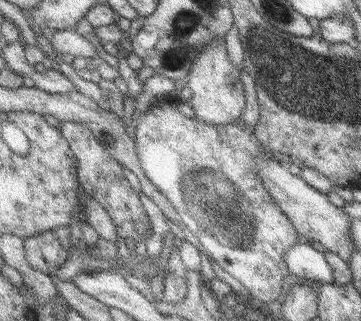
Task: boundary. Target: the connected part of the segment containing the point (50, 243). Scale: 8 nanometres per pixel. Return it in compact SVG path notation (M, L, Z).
M52 231L42 232L25 240L25 252L30 266L45 274L68 264L68 254Z

